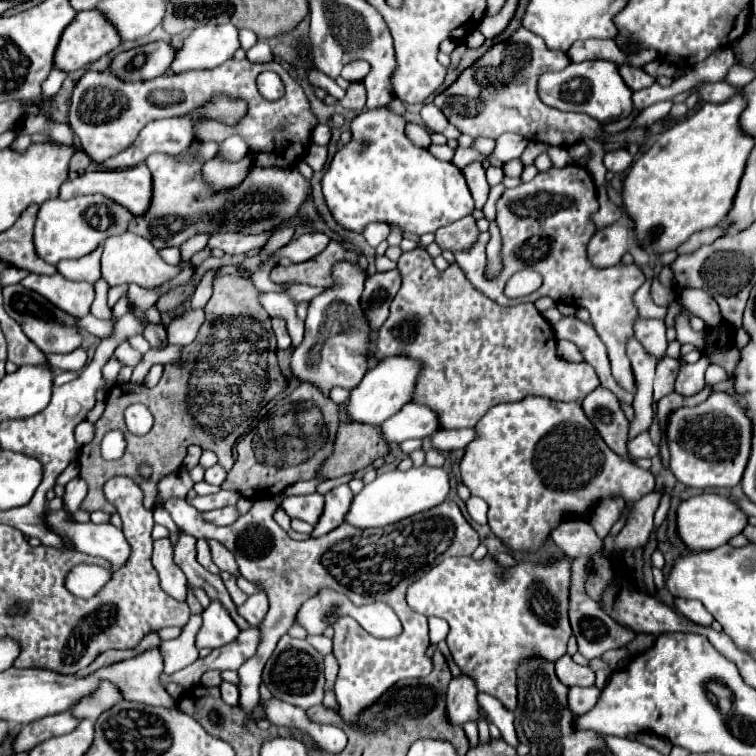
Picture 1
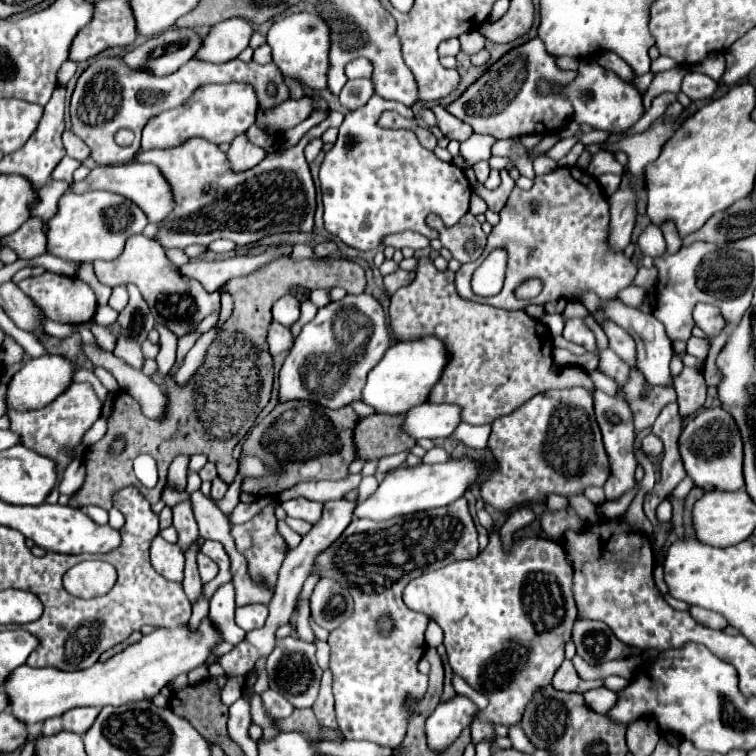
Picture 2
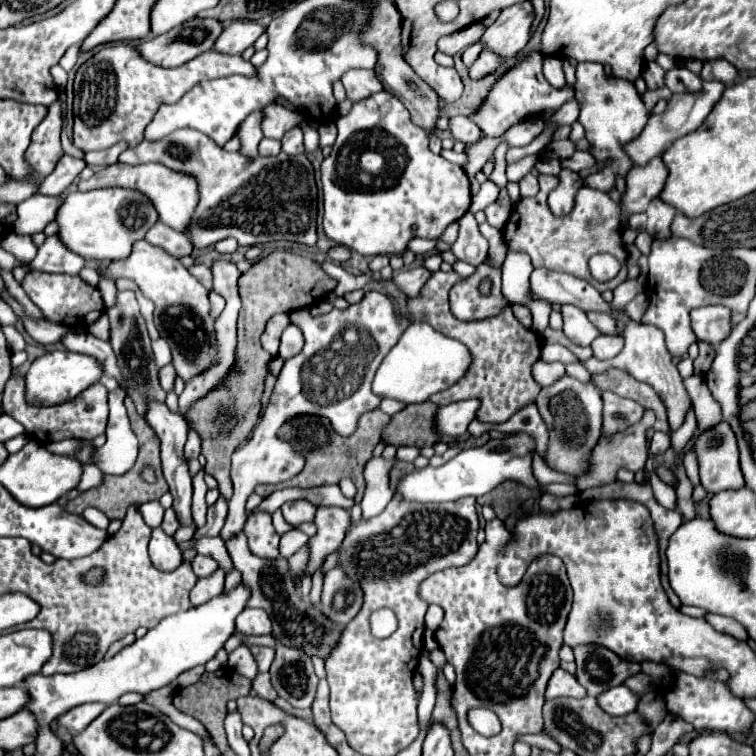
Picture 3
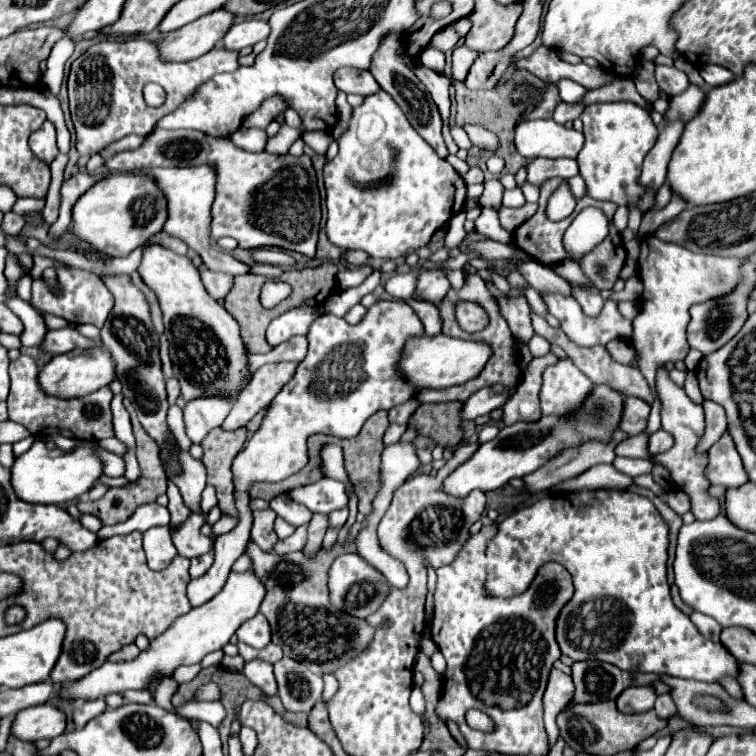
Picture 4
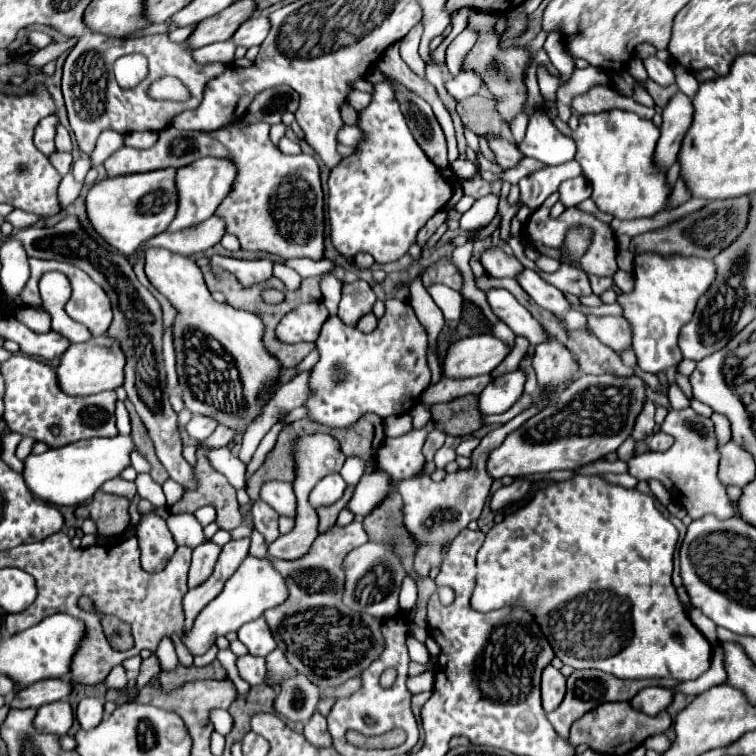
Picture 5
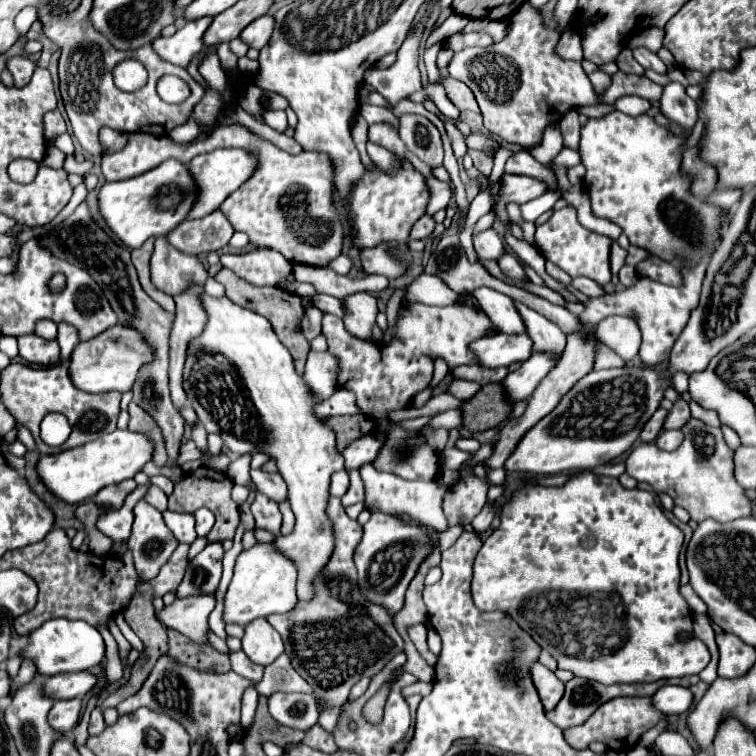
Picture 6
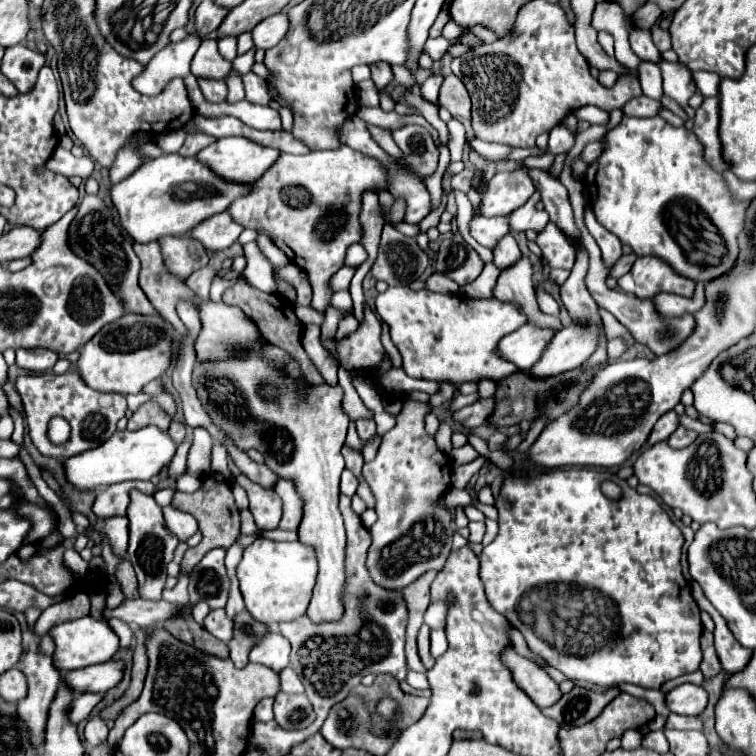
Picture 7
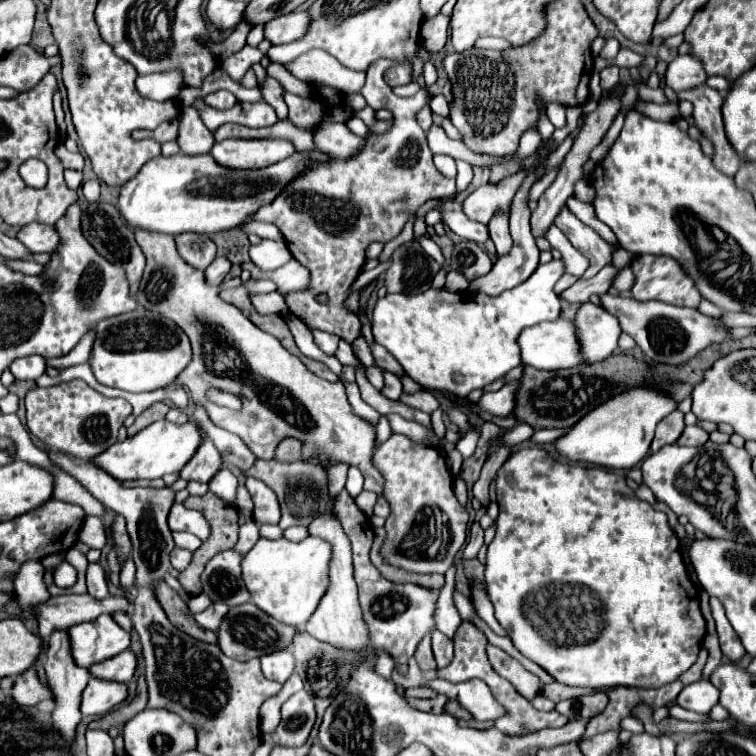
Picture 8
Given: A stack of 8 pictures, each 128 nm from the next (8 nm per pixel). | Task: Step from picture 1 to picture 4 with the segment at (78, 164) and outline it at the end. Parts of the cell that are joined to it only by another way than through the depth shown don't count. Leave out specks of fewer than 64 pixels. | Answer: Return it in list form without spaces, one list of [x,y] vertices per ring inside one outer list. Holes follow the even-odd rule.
[[[18,198],[12,210],[16,214],[24,214],[24,212],[32,212],[32,210],[42,210],[44,202],[46,202],[44,198]]]

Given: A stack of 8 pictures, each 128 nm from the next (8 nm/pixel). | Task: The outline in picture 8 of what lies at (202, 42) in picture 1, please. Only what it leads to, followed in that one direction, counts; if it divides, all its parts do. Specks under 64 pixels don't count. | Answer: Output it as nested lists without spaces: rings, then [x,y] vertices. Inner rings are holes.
[[[306,10],[290,12],[264,24],[264,40],[268,40],[270,44],[288,44],[292,40],[298,40],[306,32],[306,28],[308,28]]]

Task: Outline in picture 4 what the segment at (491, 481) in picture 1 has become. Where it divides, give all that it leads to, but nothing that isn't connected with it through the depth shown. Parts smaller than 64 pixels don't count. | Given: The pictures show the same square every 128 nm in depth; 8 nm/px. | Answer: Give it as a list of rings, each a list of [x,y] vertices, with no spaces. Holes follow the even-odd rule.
[[[568,358],[560,360],[556,366],[546,368],[544,382],[540,390],[540,404],[544,416],[570,418],[586,396],[592,392],[594,384],[584,376]]]

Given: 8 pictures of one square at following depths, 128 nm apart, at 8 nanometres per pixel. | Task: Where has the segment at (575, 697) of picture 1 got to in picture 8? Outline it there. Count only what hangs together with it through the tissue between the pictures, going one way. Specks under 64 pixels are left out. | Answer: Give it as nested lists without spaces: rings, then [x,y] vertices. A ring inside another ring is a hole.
[[[698,680],[694,684],[688,684],[676,698],[676,704],[698,712],[698,714],[708,714],[712,706],[718,704],[718,690],[706,682],[706,680]]]

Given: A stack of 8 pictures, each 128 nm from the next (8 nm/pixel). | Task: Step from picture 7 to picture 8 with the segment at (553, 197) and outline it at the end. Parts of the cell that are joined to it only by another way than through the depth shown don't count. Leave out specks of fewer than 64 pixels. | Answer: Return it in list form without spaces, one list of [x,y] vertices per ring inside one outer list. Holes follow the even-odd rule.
[[[562,206],[562,210],[558,212],[558,216],[554,218],[554,224],[564,232],[564,236],[572,242],[572,246],[588,258],[590,266],[586,268],[582,278],[592,278],[596,276],[596,272],[610,262],[610,254],[614,250],[614,246],[606,244],[592,228],[588,228],[586,224],[582,224],[570,210],[568,206]]]

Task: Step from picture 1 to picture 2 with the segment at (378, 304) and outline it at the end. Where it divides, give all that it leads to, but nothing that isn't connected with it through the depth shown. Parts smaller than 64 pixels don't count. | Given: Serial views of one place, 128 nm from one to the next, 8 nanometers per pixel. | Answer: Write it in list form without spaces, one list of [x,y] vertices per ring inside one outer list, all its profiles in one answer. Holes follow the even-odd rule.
[[[400,268],[396,272],[384,276],[384,292],[386,292],[386,296],[392,296],[404,284],[410,284],[412,276],[414,276],[412,272],[406,272],[406,270],[400,270]]]

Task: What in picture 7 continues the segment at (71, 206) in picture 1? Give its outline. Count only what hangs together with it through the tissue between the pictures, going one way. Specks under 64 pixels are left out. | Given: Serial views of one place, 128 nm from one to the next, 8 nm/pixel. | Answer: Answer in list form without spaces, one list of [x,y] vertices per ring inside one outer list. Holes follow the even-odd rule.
[[[162,154],[142,164],[132,176],[114,184],[110,190],[112,204],[118,212],[120,226],[130,234],[134,242],[152,242],[160,236],[182,236],[196,224],[212,214],[224,212],[228,204],[248,192],[248,184],[230,184],[214,176],[208,166],[196,158],[184,158],[180,154]]]

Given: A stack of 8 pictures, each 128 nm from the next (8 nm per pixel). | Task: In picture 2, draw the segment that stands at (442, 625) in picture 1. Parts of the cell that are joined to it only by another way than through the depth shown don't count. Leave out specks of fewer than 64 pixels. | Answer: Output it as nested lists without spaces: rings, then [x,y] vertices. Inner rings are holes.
[[[430,622],[428,628],[426,628],[426,644],[428,646],[440,646],[442,644],[442,628],[436,624],[436,622]]]

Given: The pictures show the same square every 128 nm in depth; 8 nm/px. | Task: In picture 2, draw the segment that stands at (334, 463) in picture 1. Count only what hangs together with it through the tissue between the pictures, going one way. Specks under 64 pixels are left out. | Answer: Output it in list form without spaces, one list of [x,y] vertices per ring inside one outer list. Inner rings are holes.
[[[380,414],[362,418],[354,428],[356,458],[370,462],[410,450],[416,444],[416,440],[400,432],[402,418],[404,416],[380,416]]]

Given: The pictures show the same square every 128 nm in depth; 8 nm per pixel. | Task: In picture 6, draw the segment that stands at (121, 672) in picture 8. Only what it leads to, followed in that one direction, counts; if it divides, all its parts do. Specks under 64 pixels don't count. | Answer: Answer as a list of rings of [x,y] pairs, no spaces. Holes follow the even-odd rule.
[[[76,672],[76,674],[56,674],[46,678],[44,682],[44,694],[54,700],[64,698],[82,698],[86,692],[90,692],[96,684],[96,678],[90,672]]]

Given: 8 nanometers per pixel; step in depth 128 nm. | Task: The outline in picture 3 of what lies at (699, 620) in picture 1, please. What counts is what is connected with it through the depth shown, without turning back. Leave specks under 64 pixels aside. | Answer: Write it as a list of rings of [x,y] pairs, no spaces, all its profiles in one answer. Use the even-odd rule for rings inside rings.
[[[706,614],[706,622],[716,628],[718,632],[724,632],[724,634],[730,634],[738,640],[748,640],[748,634],[744,632],[744,626],[738,624],[736,620],[732,618],[726,618],[726,616],[718,616],[718,614]]]

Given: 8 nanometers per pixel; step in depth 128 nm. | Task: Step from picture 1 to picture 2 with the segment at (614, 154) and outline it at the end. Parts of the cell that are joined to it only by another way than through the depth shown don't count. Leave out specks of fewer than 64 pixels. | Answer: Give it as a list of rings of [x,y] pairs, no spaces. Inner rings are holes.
[[[598,150],[588,166],[588,174],[592,174],[594,178],[598,178],[600,174],[606,174],[606,172],[612,172],[612,174],[622,174],[624,172],[624,166],[614,158],[614,154],[606,152],[606,150]]]

